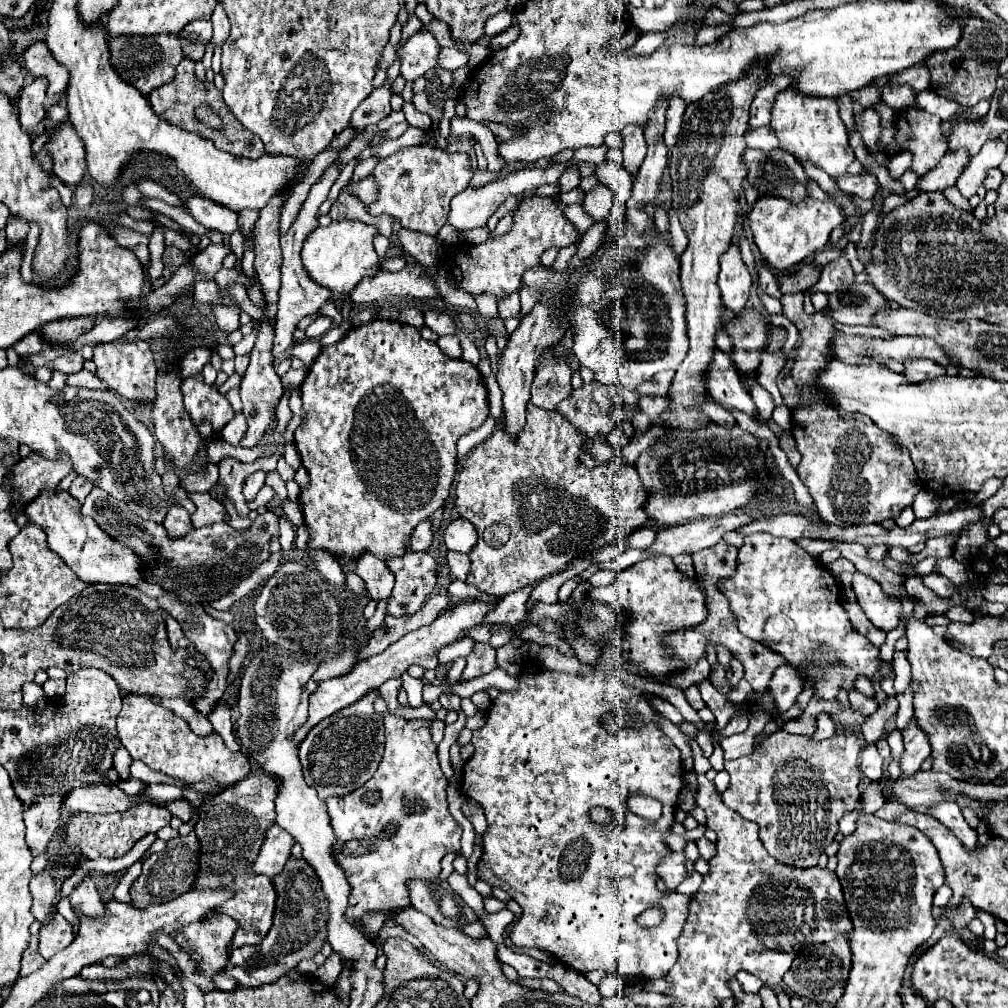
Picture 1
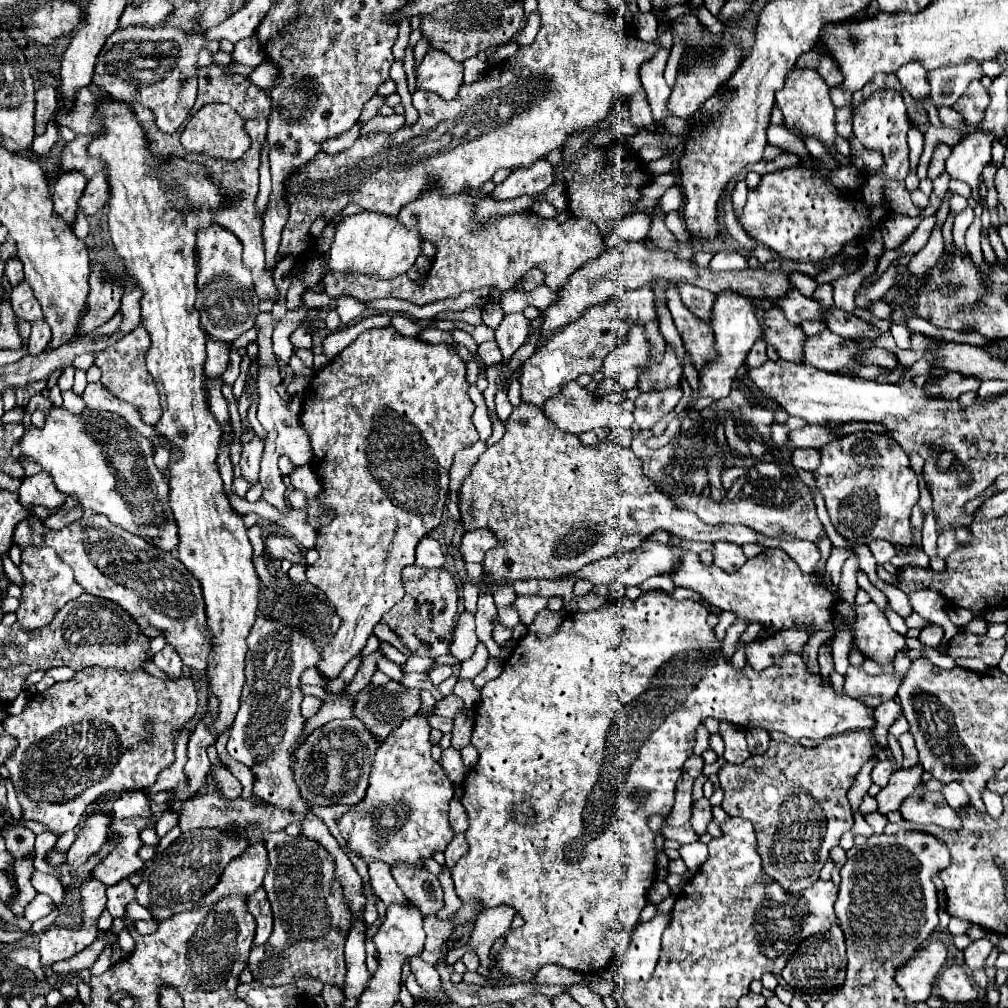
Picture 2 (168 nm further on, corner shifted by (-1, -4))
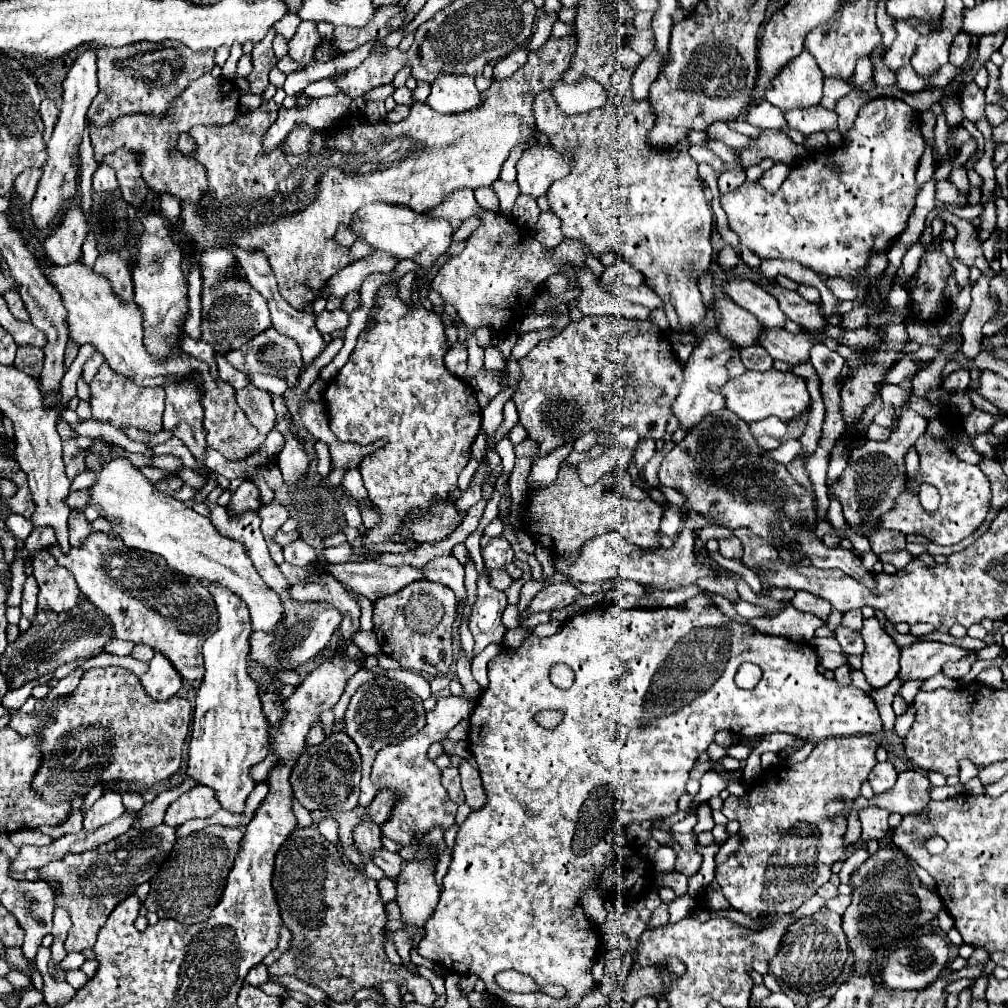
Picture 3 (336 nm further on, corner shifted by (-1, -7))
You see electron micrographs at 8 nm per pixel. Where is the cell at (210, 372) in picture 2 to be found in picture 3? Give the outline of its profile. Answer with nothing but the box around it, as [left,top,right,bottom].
[226,327,302,389]

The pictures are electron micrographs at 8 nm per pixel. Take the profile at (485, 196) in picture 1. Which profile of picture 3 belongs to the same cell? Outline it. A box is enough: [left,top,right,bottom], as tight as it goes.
[516,143,574,199]

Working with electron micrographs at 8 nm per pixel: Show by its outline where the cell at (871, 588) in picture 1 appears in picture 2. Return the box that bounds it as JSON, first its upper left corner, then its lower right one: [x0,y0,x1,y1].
[854,602,906,664]

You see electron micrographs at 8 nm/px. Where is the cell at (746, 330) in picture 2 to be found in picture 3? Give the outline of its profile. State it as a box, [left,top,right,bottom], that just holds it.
[672,329,734,431]

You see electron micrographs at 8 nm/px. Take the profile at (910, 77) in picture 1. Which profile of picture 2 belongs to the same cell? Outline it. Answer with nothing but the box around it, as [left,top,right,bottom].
[928,64,982,106]

